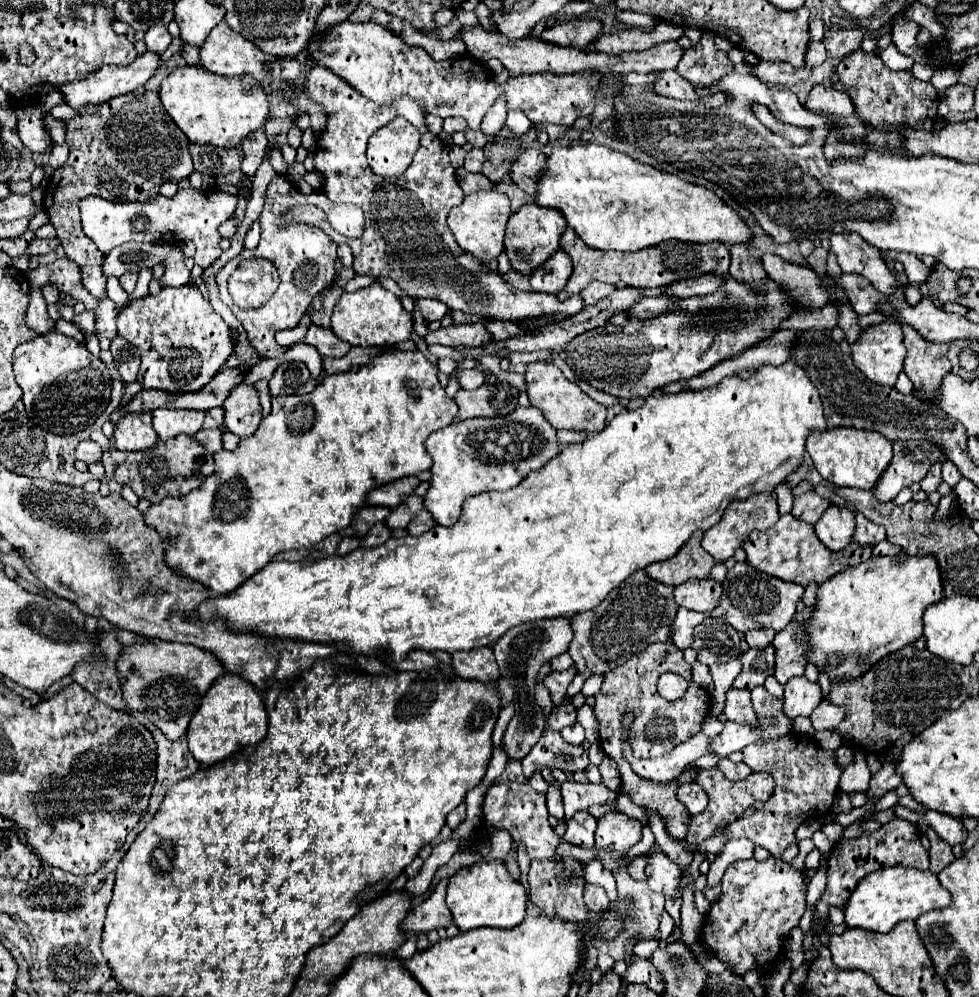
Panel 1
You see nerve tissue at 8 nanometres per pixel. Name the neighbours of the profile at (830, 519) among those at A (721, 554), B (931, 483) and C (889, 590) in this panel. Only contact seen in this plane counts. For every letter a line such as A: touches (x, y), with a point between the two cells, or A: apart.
A: apart
B: apart
C: apart

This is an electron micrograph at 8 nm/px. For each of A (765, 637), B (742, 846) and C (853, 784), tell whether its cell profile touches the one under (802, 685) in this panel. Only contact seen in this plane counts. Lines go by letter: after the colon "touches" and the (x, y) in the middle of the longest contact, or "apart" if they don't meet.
A: apart
B: apart
C: apart

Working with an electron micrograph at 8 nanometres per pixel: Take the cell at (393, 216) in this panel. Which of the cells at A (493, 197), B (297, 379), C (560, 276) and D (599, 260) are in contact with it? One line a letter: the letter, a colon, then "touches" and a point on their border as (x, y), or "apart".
A: touches (456, 240)
B: apart
C: touches (545, 292)
D: touches (566, 299)

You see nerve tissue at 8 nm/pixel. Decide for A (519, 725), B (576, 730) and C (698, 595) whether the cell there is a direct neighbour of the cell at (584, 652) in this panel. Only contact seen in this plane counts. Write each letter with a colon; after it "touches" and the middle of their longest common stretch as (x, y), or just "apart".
A: touches (573, 635)
B: apart
C: touches (674, 597)

